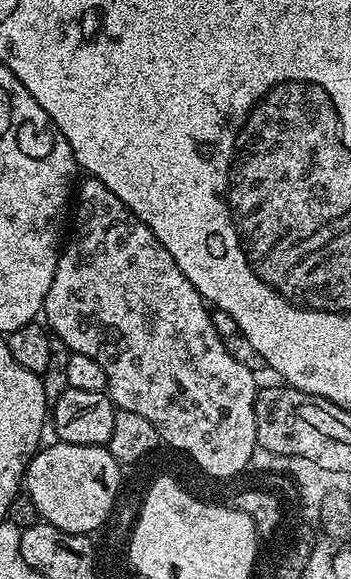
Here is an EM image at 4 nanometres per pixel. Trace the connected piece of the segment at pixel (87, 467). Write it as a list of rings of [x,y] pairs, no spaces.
[[[57,440],[43,445],[26,466],[24,493],[36,504],[41,521],[51,522],[56,528],[66,530],[90,530],[102,522],[102,514],[110,510],[110,498],[120,484],[119,464],[106,446],[85,446],[84,444],[68,444]]]

